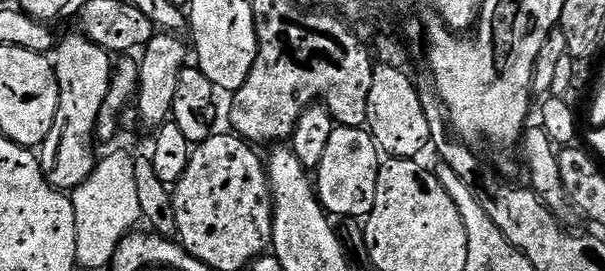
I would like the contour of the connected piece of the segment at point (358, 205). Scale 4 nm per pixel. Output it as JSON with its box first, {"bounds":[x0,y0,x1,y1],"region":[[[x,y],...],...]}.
{"bounds":[314,125,381,219],"region":[[[337,125],[330,140],[326,140],[326,152],[322,152],[322,160],[314,170],[315,191],[327,213],[340,218],[367,219],[378,192],[381,161],[381,151],[367,129]]]}

